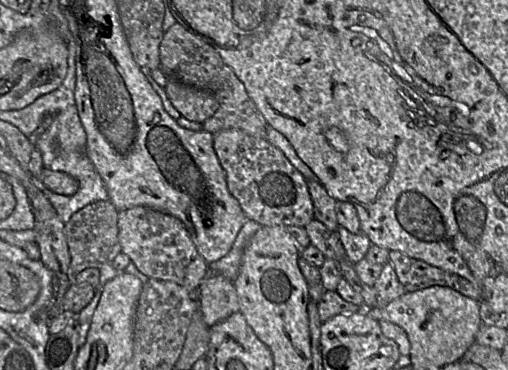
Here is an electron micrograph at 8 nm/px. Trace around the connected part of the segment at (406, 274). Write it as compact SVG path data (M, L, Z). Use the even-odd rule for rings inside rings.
M389 251L388 263L406 291L418 291L431 286L449 287L462 295L480 301L480 291L466 278L447 272L428 263Z

